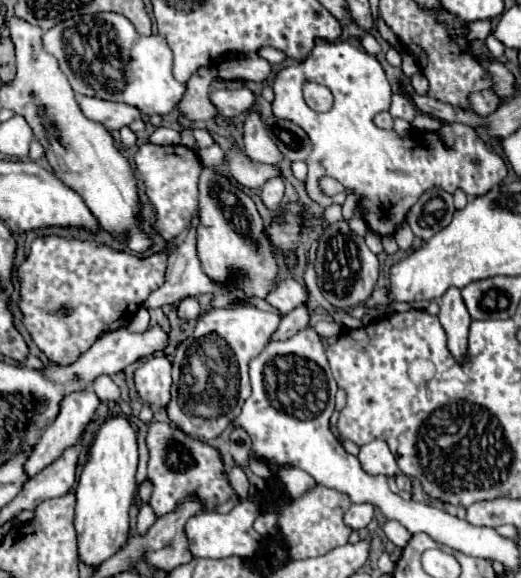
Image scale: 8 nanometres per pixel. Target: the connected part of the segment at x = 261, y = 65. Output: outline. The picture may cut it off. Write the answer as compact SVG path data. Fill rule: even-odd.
M262 56L234 58L224 62L218 68L222 80L248 80L248 82L266 82L272 76L272 66Z

